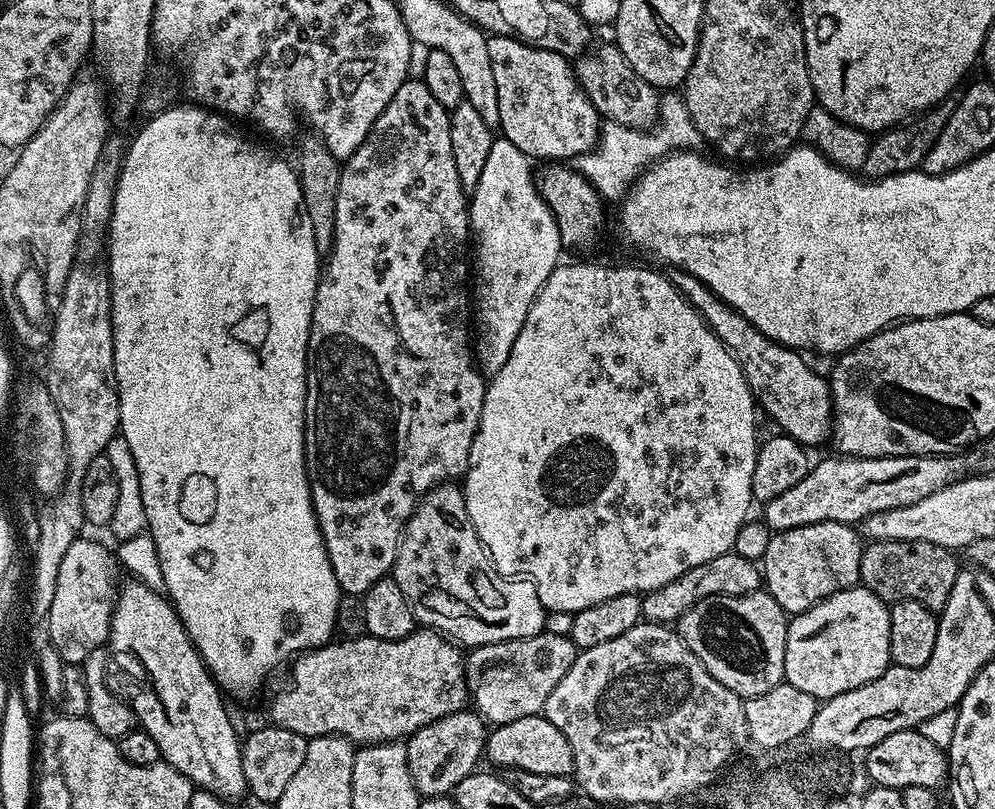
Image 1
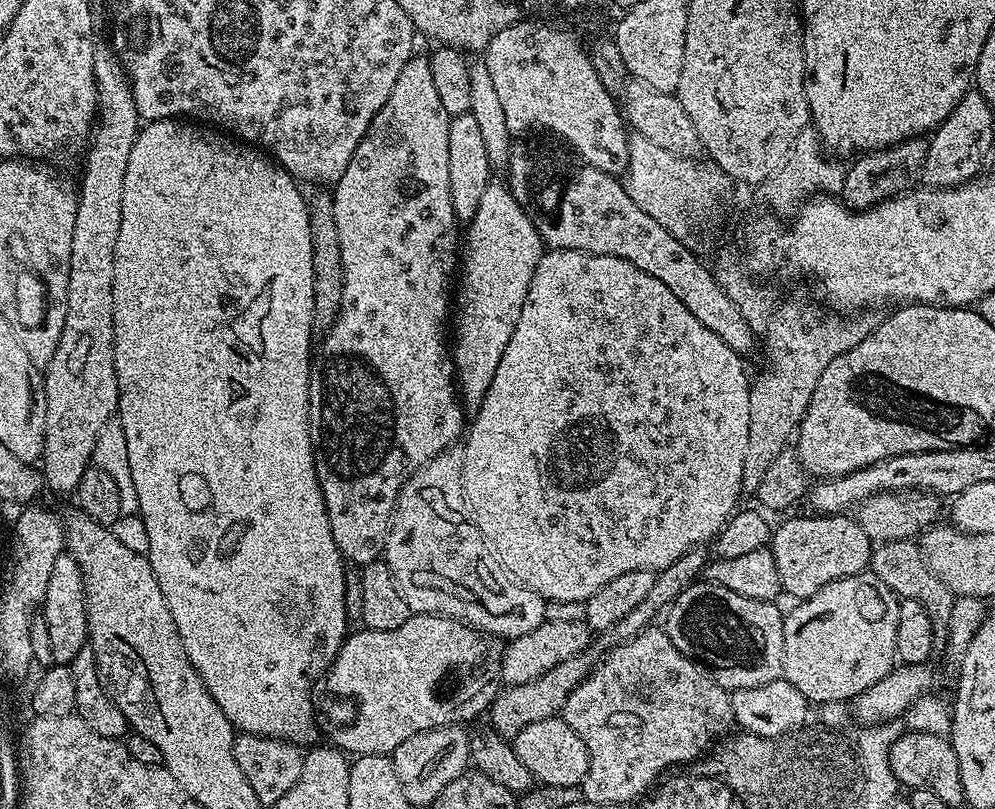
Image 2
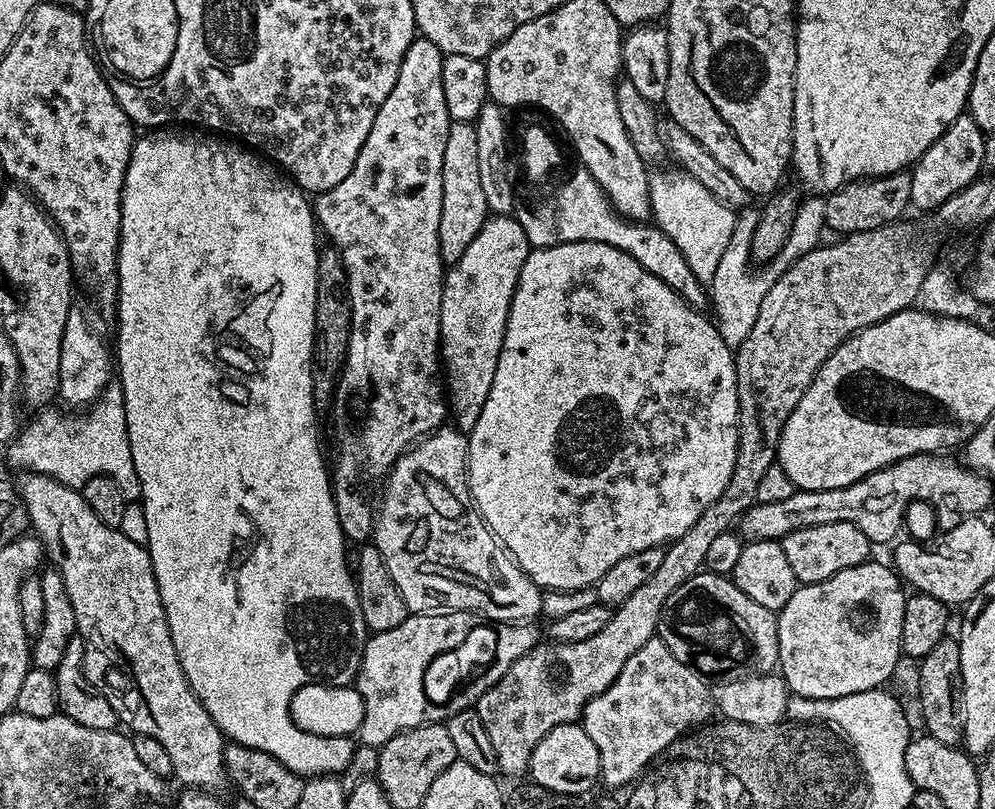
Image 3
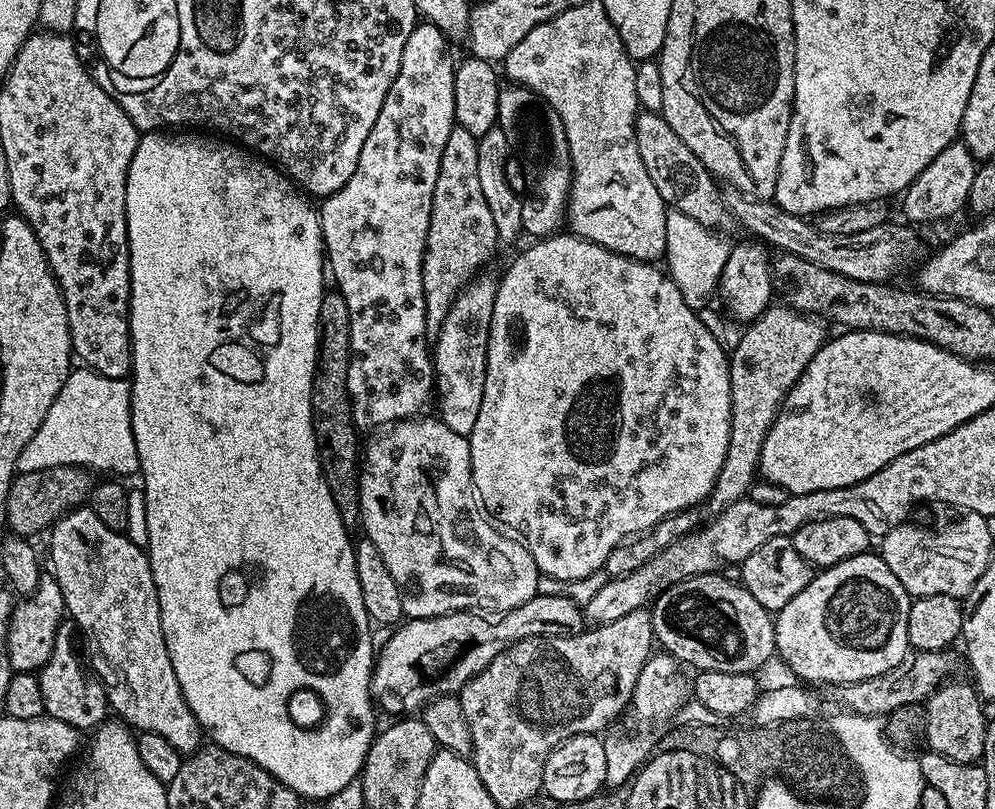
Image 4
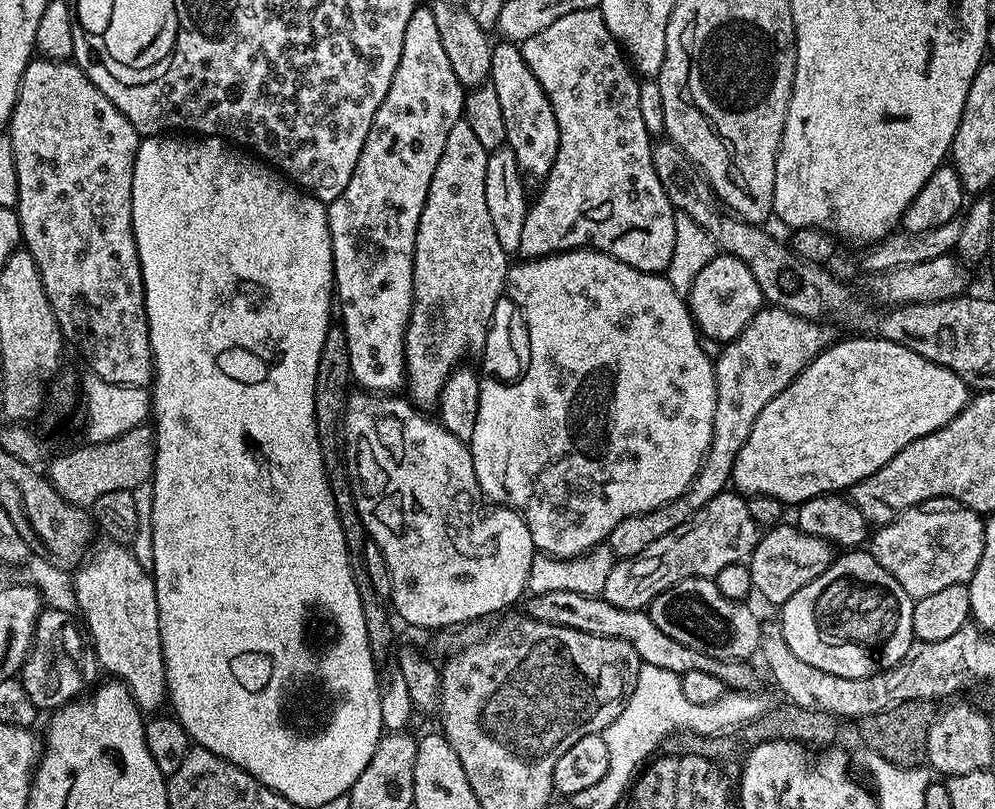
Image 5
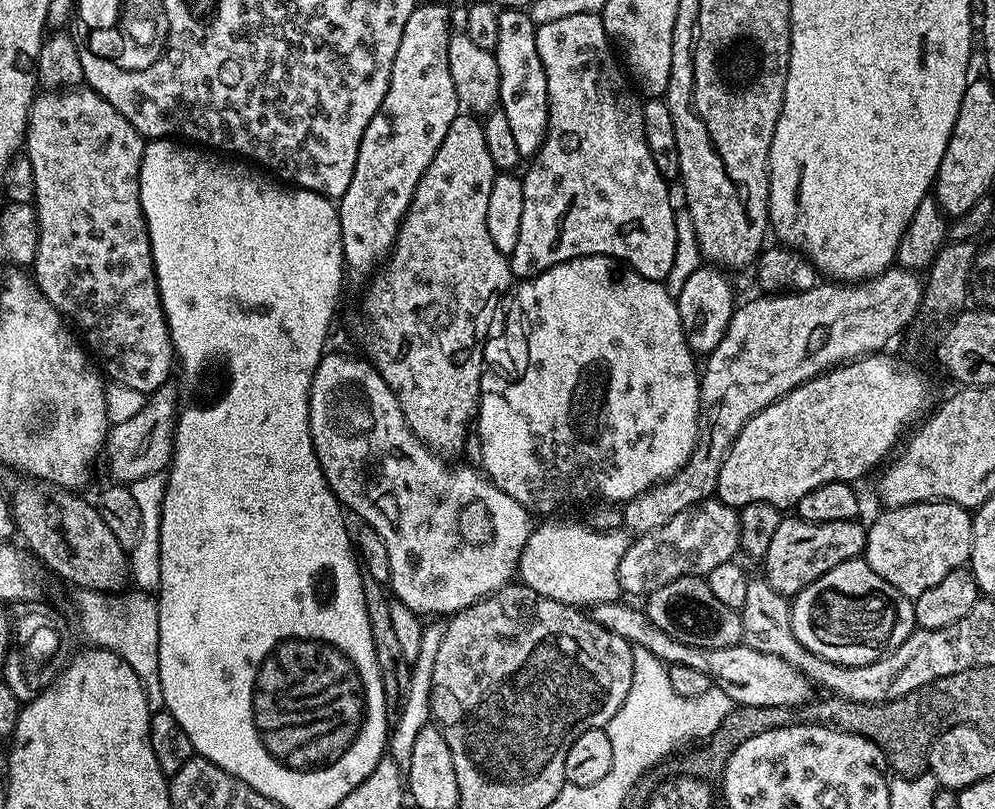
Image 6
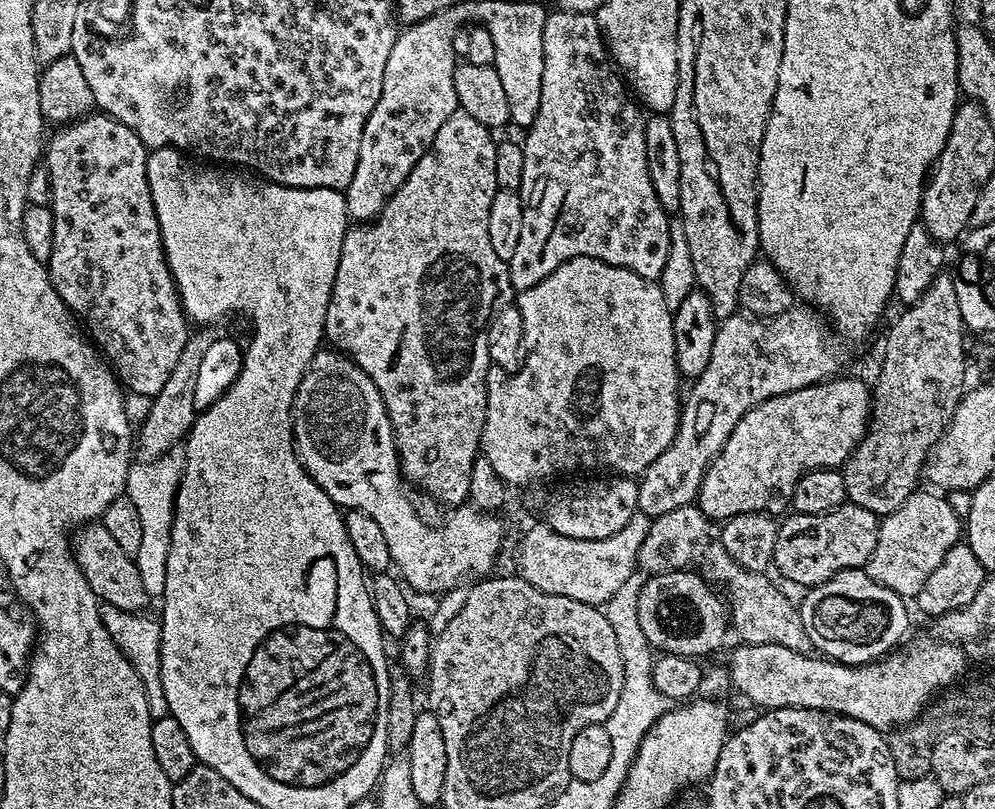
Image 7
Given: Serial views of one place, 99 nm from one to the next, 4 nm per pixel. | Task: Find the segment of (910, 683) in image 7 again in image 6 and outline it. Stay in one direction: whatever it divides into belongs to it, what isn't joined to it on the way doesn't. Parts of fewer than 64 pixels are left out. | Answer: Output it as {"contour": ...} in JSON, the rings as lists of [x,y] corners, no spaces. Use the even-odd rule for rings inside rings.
{"contour":[[[617,598],[610,602],[593,604],[590,615],[598,626],[618,634],[629,644],[650,650],[654,658],[666,665],[690,666],[710,678],[712,685],[722,690],[732,699],[733,705],[744,706],[776,706],[795,709],[810,699],[808,680],[790,662],[778,658],[774,654],[762,654],[762,650],[754,650],[749,644],[739,643],[725,648],[699,648],[686,642],[678,642],[678,638],[670,638],[666,630],[658,630],[654,622],[650,622],[647,611],[643,607],[635,608],[632,604],[623,604]]]}

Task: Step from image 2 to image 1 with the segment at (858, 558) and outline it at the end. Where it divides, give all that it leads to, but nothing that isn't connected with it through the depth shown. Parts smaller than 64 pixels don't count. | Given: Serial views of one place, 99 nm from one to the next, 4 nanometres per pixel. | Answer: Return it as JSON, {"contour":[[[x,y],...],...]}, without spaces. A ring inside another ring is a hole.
{"contour":[[[818,522],[777,532],[769,538],[762,559],[762,584],[789,614],[804,612],[830,594],[860,584],[862,536],[851,524]]]}

